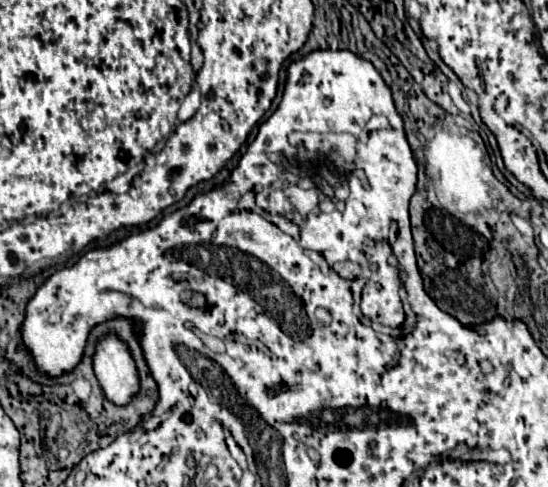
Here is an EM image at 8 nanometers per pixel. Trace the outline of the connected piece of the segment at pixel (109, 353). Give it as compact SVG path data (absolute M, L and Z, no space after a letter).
M108 335L98 343L94 373L104 389L106 399L116 405L126 405L140 389L134 359L126 345L114 335Z

